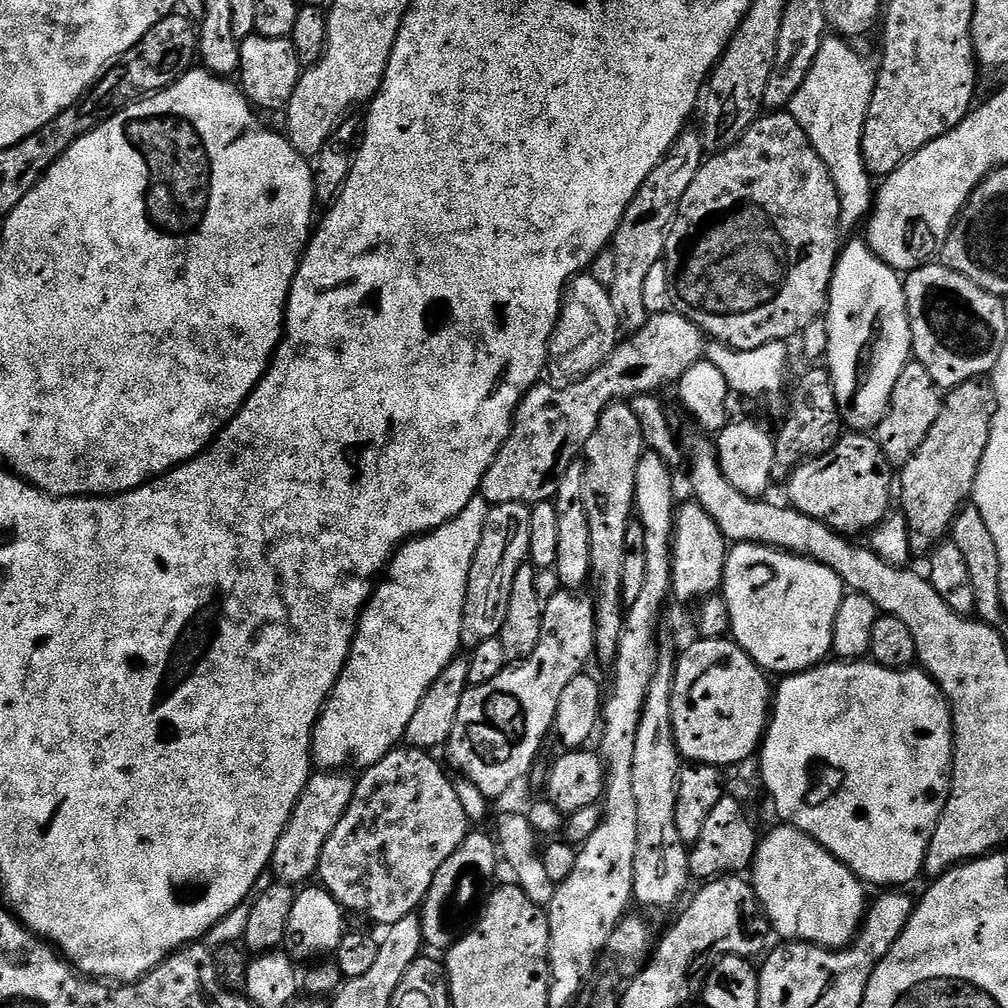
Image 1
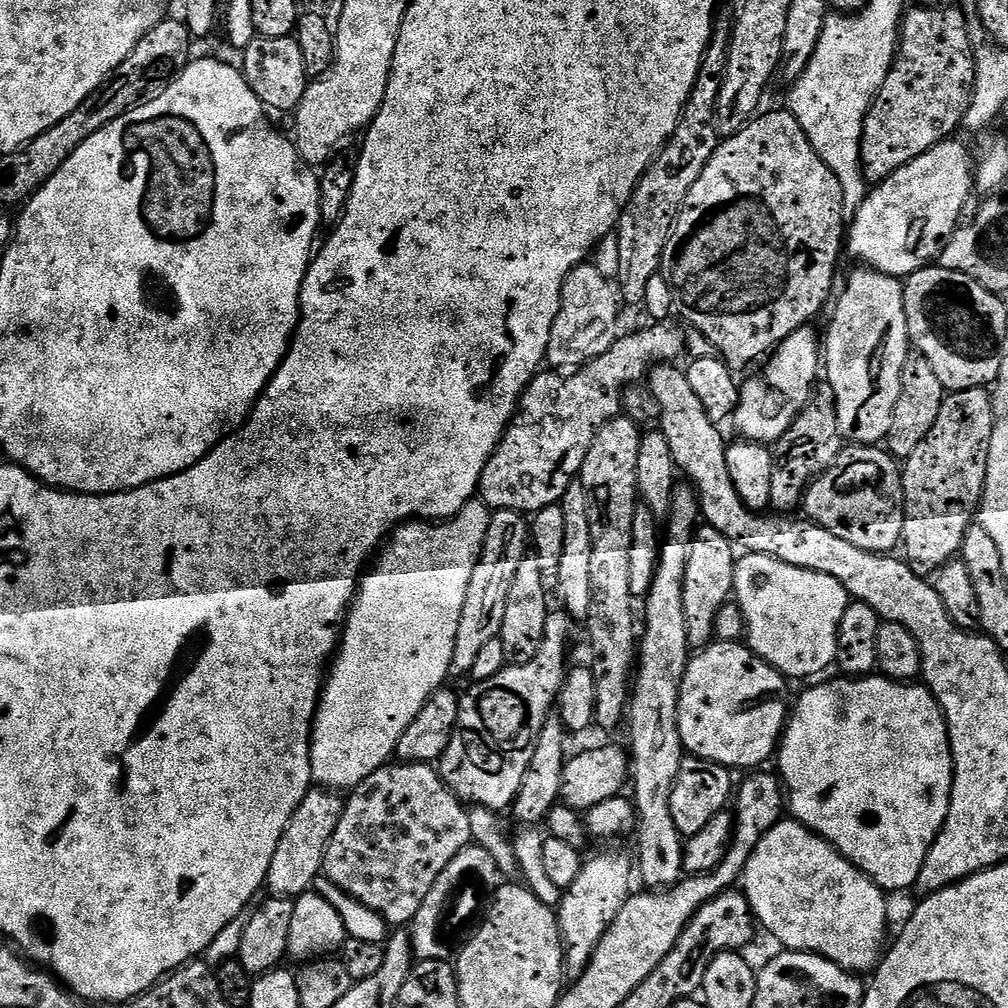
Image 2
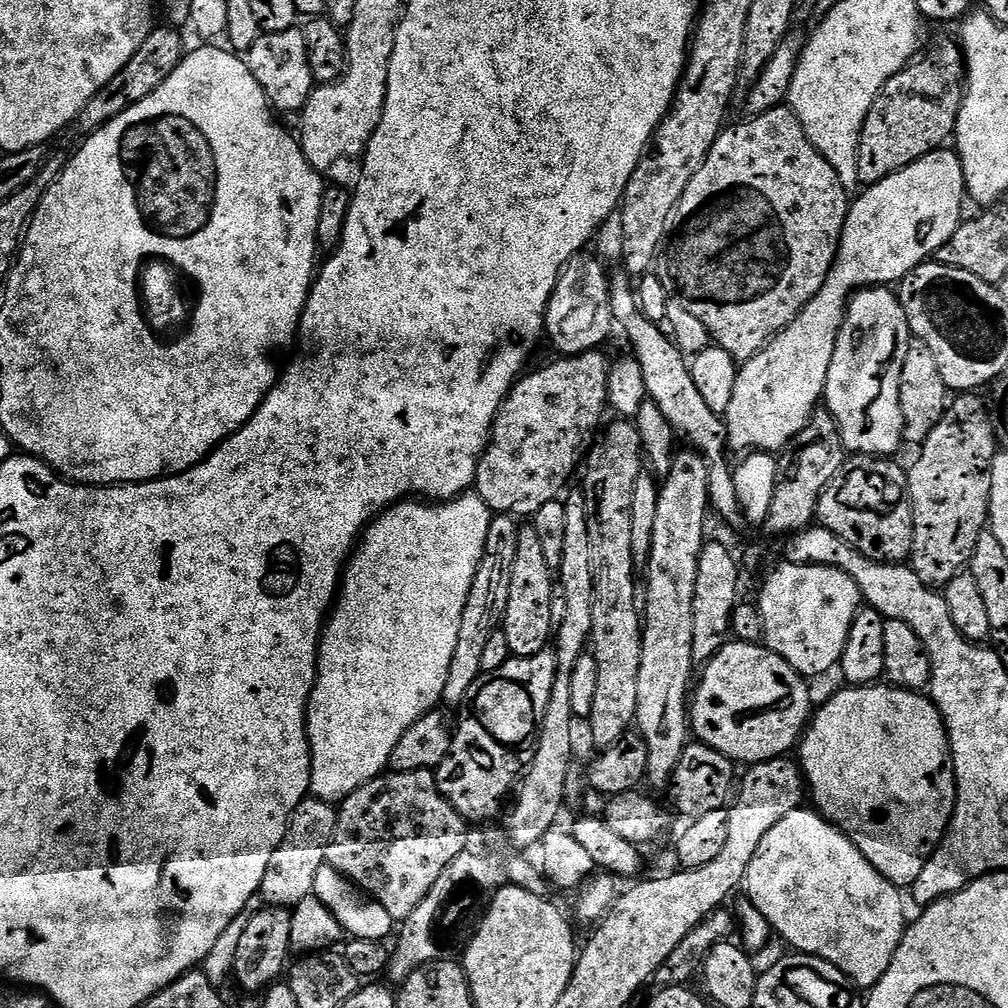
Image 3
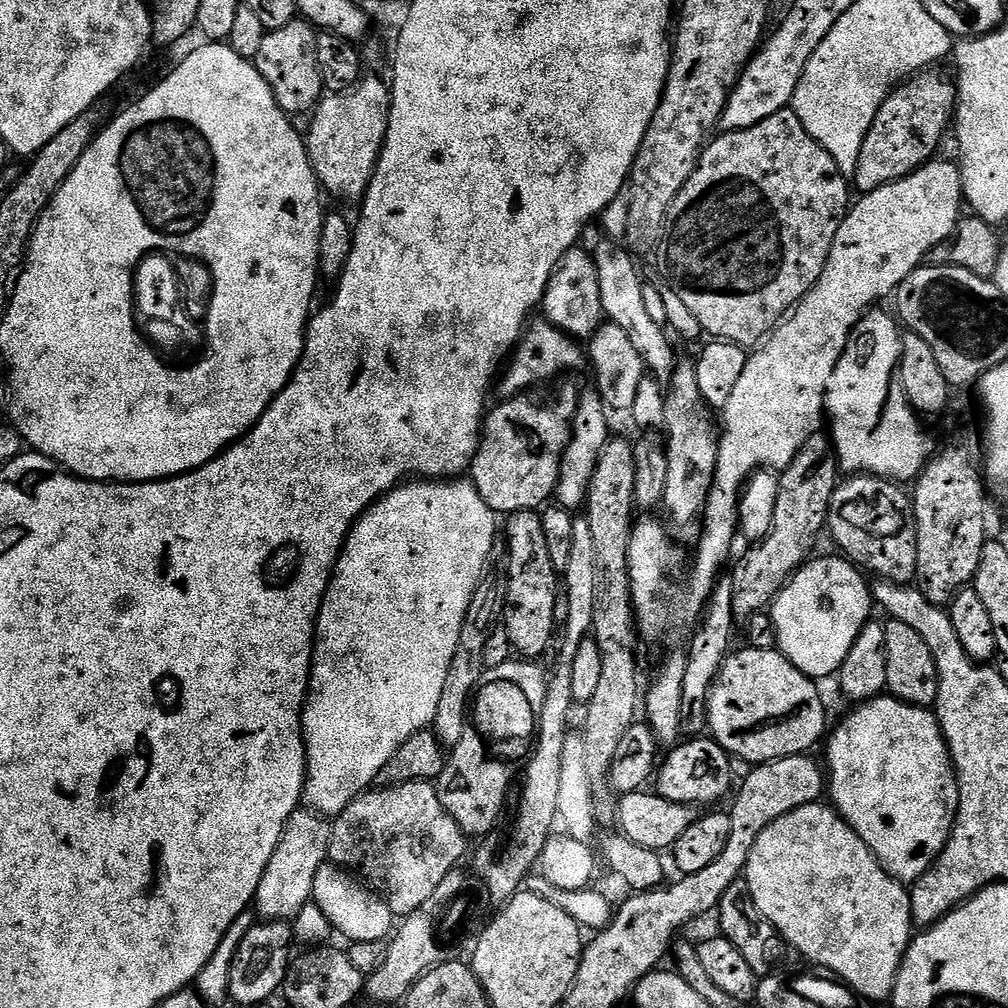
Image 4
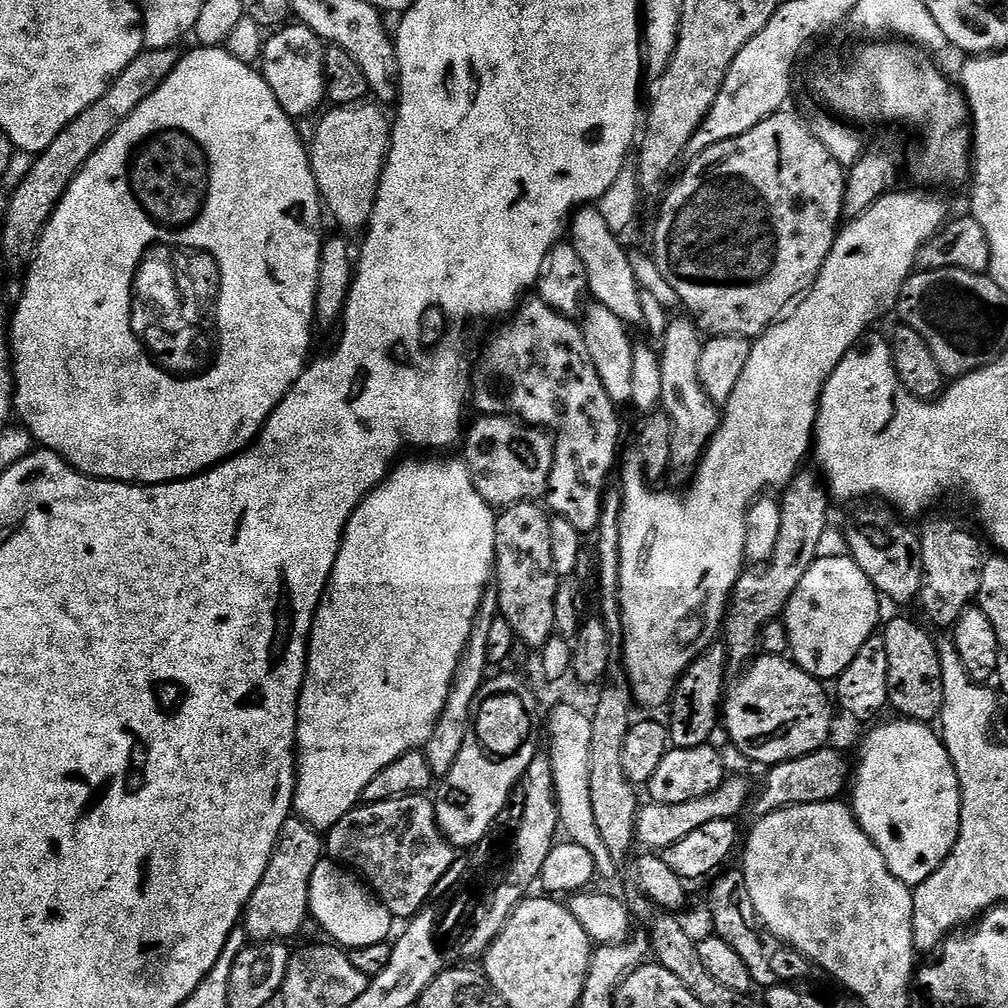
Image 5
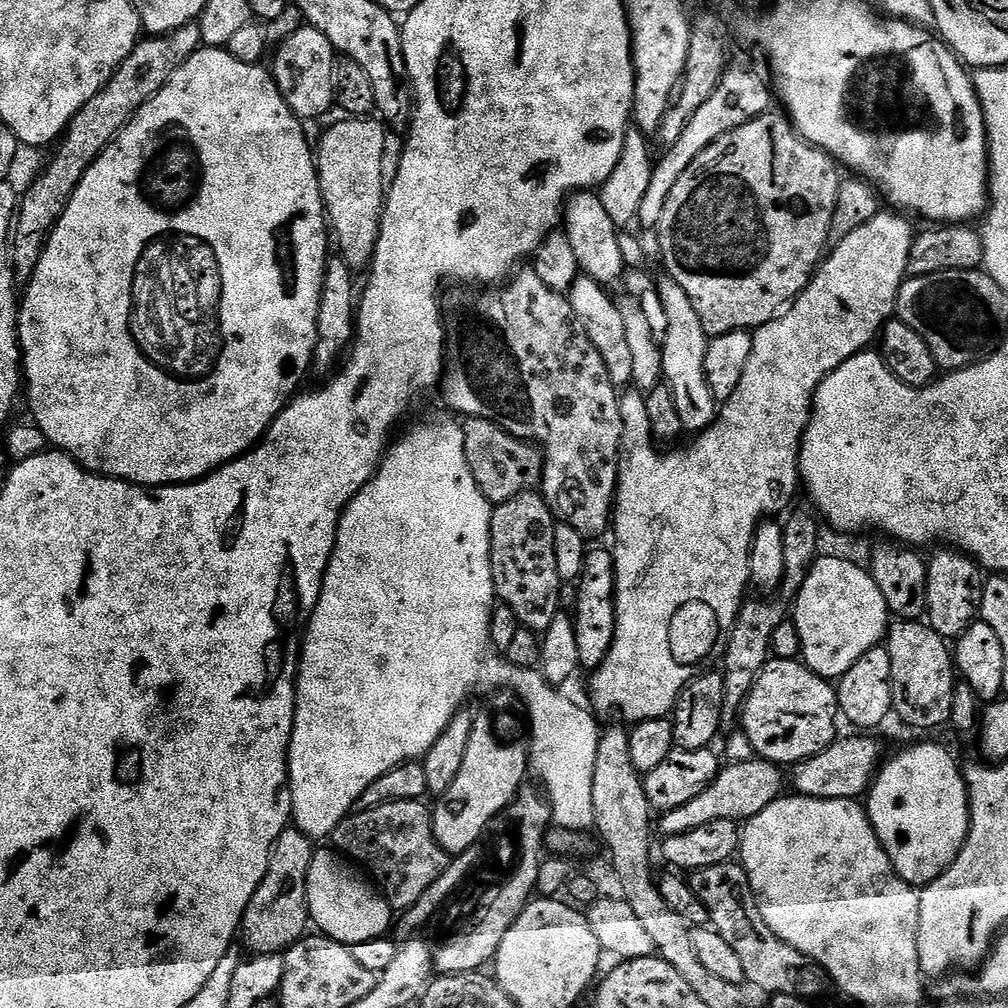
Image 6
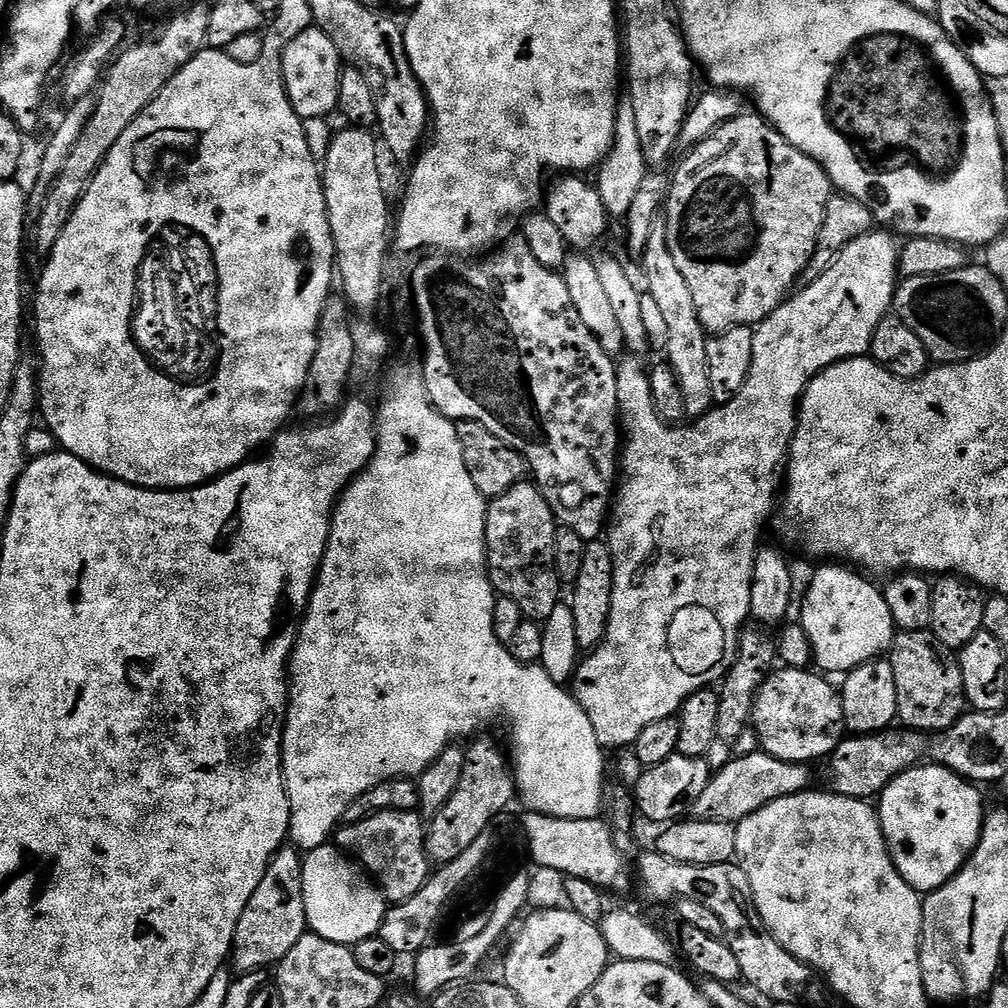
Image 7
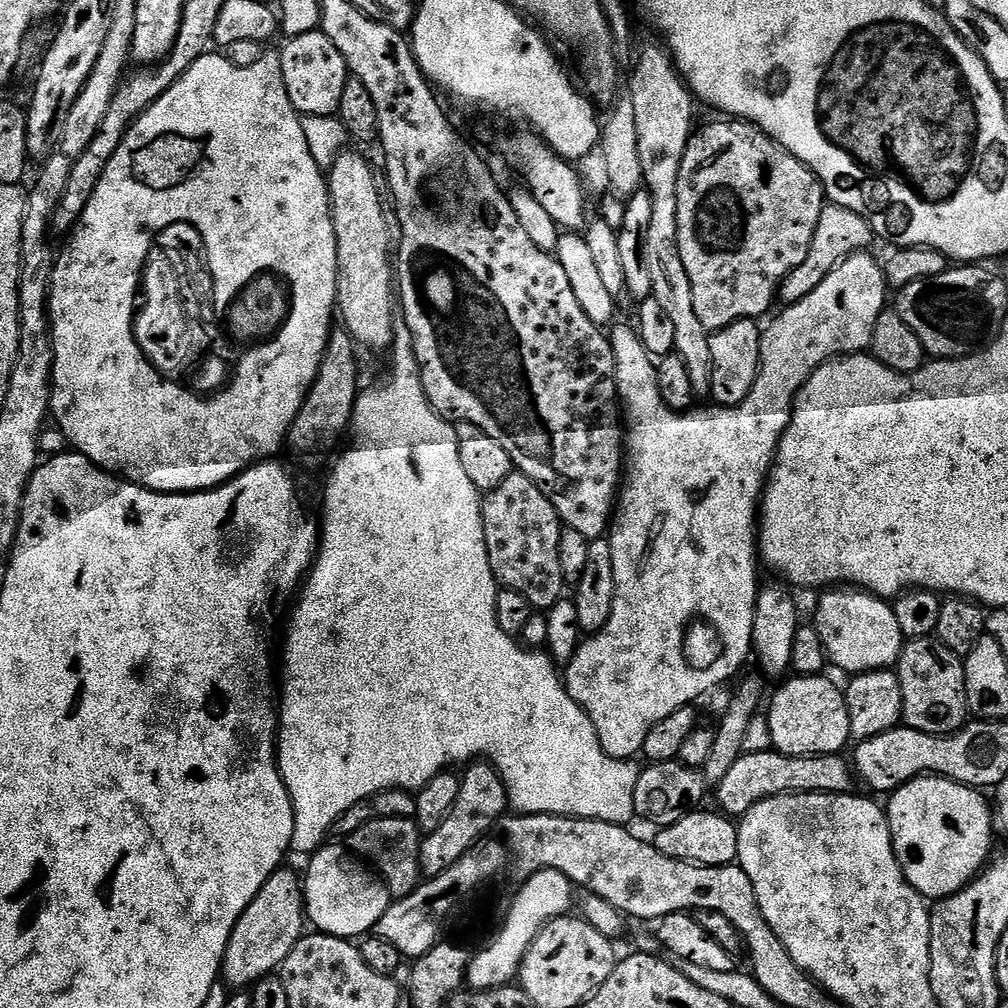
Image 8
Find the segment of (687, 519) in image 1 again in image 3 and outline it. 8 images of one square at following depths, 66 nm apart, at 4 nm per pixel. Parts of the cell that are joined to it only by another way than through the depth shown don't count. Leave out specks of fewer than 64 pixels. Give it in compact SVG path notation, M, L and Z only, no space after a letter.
M705 543L698 562L698 582L694 586L692 617L694 618L693 665L703 666L718 654L723 644L729 643L732 630L732 611L738 603L740 568L732 552L724 544Z

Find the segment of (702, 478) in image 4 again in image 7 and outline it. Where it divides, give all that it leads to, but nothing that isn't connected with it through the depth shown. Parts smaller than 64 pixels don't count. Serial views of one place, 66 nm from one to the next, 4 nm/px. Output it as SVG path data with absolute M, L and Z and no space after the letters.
M657 222L648 239L648 245L642 257L644 263L644 284L646 294L654 298L660 307L667 327L666 346L662 349L666 362L674 370L678 384L682 386L682 399L686 402L685 417L699 418L712 411L714 401L710 390L710 374L706 366L706 346L709 333L705 332L694 306L694 297L690 295L690 286L682 278L678 265L674 263L674 254L670 254L668 230L663 223Z

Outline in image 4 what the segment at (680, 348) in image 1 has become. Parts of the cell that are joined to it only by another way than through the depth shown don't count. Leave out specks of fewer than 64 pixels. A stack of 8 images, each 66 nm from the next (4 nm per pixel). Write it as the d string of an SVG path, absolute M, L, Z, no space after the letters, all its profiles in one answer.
M562 385L545 404L530 397L521 394L505 399L505 404L498 405L493 412L491 409L482 421L480 444L472 459L470 479L478 494L482 494L482 502L497 514L540 510L553 499L560 463L572 436L578 403L574 385Z

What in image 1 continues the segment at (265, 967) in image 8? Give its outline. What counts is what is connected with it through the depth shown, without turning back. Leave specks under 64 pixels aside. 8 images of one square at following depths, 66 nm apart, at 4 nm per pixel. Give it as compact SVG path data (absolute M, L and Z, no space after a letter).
M316 770L309 776L304 793L290 814L290 822L282 838L278 838L278 846L274 846L270 872L279 883L300 886L317 875L322 846L326 846L326 838L334 834L334 826L342 822L342 814L346 814L356 789L356 780L348 774L344 770Z

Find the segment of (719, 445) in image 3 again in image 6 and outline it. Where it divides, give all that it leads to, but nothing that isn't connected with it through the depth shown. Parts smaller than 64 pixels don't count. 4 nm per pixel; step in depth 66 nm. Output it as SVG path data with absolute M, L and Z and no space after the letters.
M595 191L574 192L568 197L562 209L562 231L566 238L570 238L570 247L578 257L583 275L605 286L612 286L620 275L625 274L623 252L618 246L619 231Z

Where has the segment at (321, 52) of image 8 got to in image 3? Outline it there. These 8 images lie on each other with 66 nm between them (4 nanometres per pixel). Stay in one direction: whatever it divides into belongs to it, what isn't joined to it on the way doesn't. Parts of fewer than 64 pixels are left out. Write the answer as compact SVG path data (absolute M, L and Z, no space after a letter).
M299 27L281 32L265 32L250 46L246 54L250 74L258 78L258 86L266 94L268 103L277 113L299 113L310 98L314 81L310 74L310 58L306 54L306 38Z

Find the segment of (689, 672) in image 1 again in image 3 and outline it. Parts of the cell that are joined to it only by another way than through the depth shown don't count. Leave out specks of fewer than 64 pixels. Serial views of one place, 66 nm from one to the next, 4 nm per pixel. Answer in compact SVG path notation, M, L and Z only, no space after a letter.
M736 640L723 644L718 654L703 665L701 672L704 673L701 676L699 673L698 683L690 696L690 728L699 743L718 750L726 759L743 766L779 760L799 745L814 715L812 692L808 689L809 681L781 656L771 652L763 643L747 644Z

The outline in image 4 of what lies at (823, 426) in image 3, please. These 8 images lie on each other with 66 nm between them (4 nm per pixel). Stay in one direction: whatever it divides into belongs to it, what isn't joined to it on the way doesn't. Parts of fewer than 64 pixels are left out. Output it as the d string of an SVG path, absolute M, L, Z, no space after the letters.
M817 430L810 438L806 438L798 454L794 454L790 466L786 466L779 473L778 502L774 505L774 522L770 526L770 534L766 534L764 540L748 546L748 549L741 554L740 561L736 565L735 563L731 565L733 617L737 622L747 622L754 614L768 612L771 609L777 594L788 585L792 575L808 563L813 555L812 547L815 546L816 539L819 538L820 532L822 536L825 531L830 498L834 498L834 490L838 483L838 461L831 435L824 433L823 436L822 433L823 431Z

